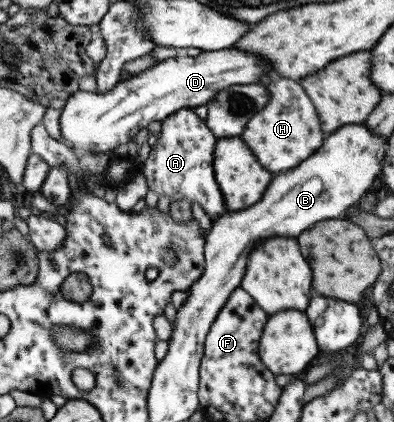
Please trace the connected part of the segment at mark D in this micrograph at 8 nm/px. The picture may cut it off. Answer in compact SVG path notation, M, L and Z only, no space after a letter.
M232 48L168 58L134 77L122 78L106 92L73 92L59 110L61 140L68 142L78 155L112 151L118 144L126 144L141 128L147 128L150 122L161 121L184 108L205 105L219 90L231 85L260 84L258 80L264 74L266 70L260 58Z

